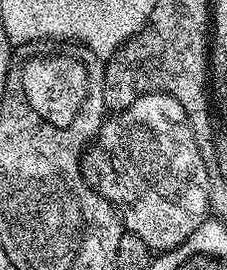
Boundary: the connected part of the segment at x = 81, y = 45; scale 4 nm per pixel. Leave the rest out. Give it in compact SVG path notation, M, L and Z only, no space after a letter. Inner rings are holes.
M46 35L30 44L36 47L37 56L24 65L24 93L28 103L50 125L66 128L80 111L87 95L85 66L93 59L93 56L88 56L91 46L86 40L70 35ZM45 54L50 56L44 57Z

